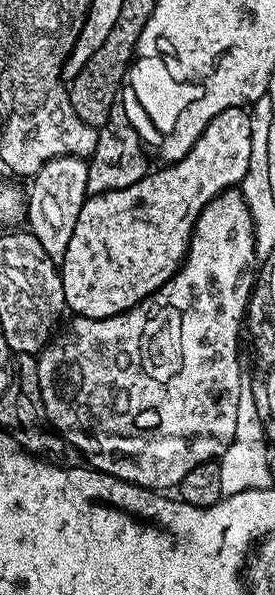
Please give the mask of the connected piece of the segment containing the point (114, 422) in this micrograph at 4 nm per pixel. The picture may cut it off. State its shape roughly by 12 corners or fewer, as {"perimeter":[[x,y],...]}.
{"perimeter":[[240,189],[169,282],[37,358],[48,425],[158,492],[235,436]]}

